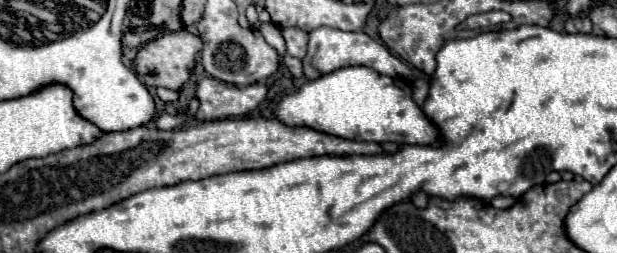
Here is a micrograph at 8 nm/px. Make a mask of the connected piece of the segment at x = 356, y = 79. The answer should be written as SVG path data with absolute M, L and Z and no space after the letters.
M342 67L314 81L308 81L296 93L282 97L274 109L284 125L304 125L328 135L352 141L396 141L410 145L438 145L436 127L424 117L412 101L412 87L404 79L392 79L368 67Z

